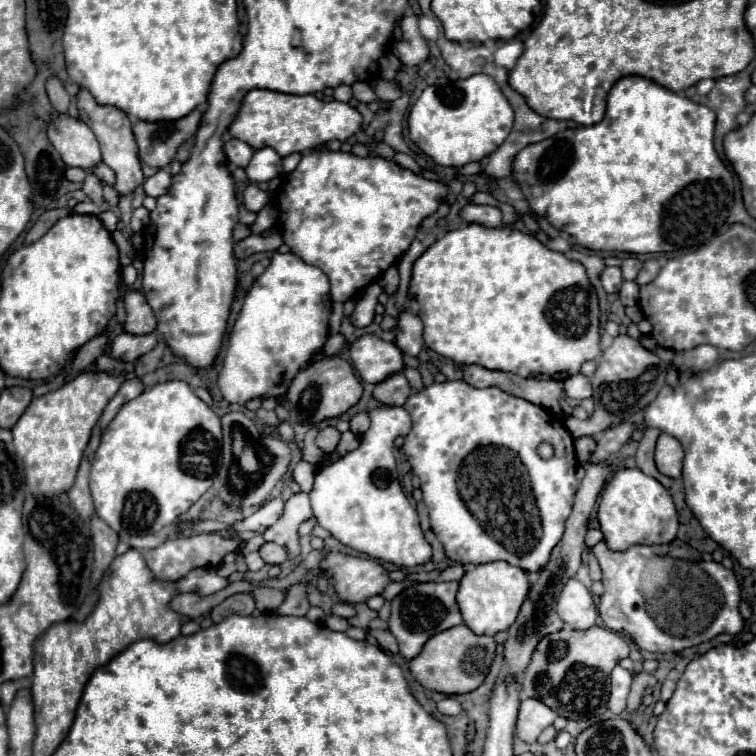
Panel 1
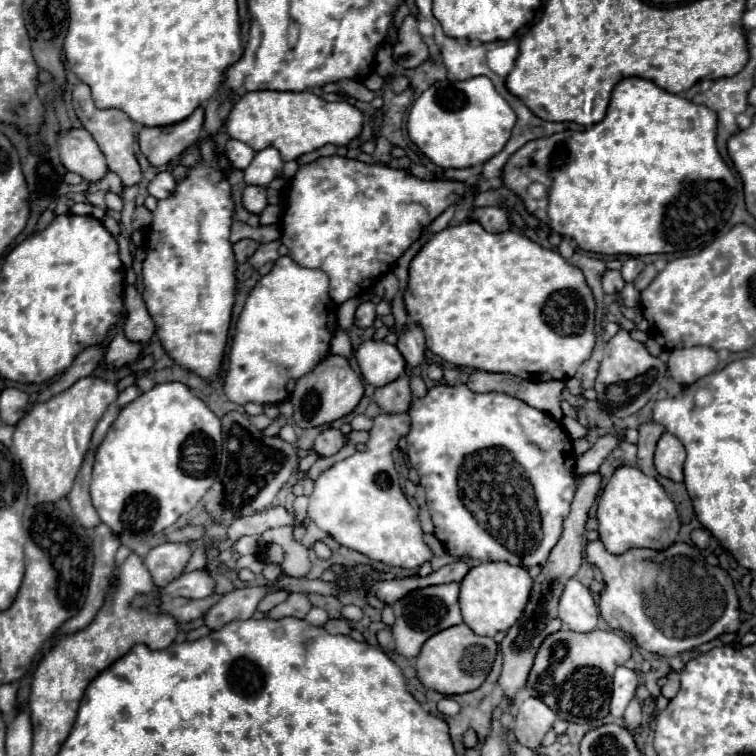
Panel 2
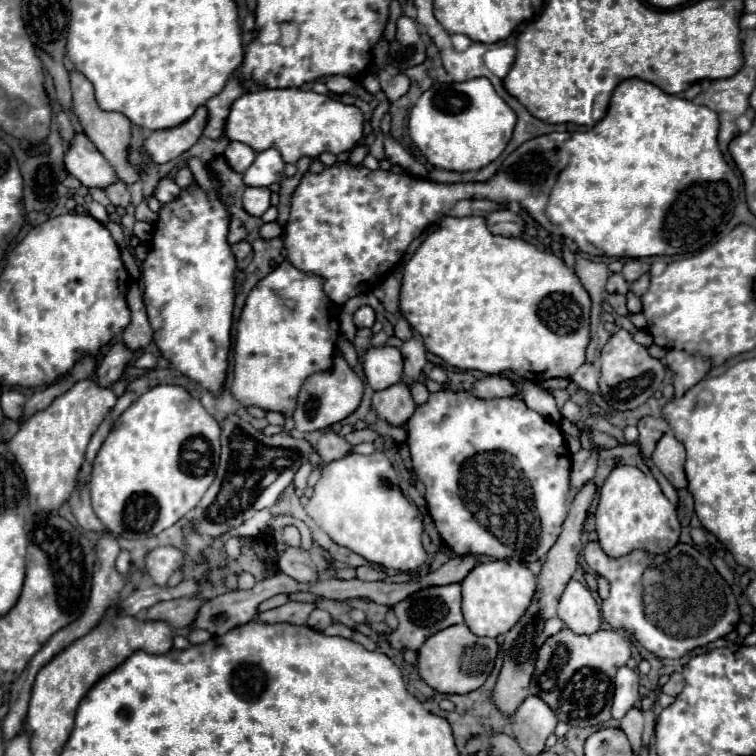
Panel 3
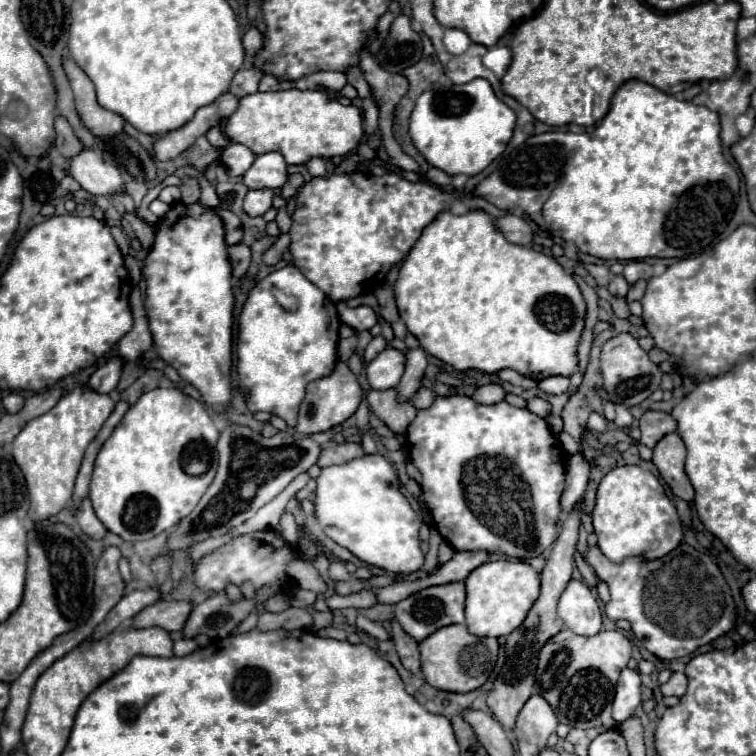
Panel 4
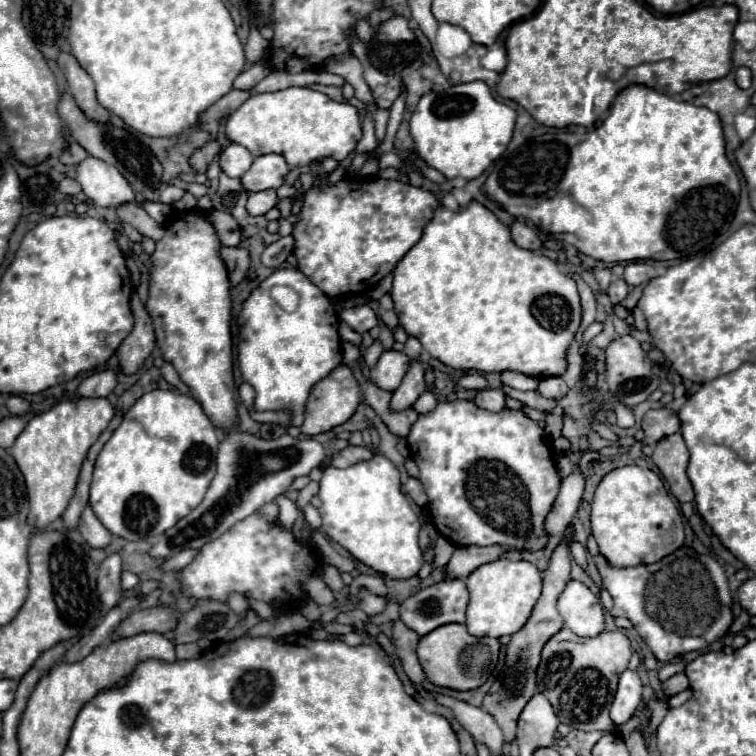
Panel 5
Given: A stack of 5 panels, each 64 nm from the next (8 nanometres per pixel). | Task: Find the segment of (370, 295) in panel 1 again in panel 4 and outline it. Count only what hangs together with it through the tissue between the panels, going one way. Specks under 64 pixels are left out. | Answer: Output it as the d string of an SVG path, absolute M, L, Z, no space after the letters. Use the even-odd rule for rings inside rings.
M344 302L338 304L338 314L344 324L354 328L356 332L360 330L370 330L378 320L376 314L370 306L358 306L358 308L348 308Z

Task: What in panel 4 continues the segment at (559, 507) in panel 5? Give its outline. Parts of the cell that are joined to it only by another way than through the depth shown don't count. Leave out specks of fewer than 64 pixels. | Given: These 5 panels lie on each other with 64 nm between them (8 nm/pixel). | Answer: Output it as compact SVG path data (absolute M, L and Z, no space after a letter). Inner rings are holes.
M582 454L570 456L568 474L566 474L566 488L562 494L562 510L570 512L574 504L584 496L586 484L590 478L590 464Z

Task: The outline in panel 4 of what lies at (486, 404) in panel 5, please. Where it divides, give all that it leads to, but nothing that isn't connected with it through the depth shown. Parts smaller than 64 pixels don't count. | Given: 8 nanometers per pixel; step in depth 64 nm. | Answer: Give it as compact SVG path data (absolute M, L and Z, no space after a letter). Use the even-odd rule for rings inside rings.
M492 382L492 384L484 384L484 386L478 386L476 392L474 392L474 400L480 402L480 404L496 404L500 400L504 400L506 396L506 390L500 382Z

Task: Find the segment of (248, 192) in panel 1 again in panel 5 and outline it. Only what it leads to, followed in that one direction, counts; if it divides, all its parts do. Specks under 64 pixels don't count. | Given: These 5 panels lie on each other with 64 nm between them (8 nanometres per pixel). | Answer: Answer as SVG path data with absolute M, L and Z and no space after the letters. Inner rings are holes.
M264 190L264 192L252 192L248 194L248 202L246 202L246 210L250 216L262 216L266 214L270 208L274 208L278 196L276 190Z

